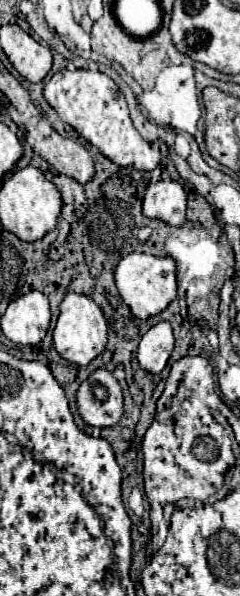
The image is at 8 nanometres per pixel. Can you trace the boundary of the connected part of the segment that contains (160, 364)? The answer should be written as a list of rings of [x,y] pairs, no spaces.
[[[159,322],[147,330],[139,342],[137,360],[141,368],[151,374],[159,374],[173,352],[173,328],[169,322]]]

